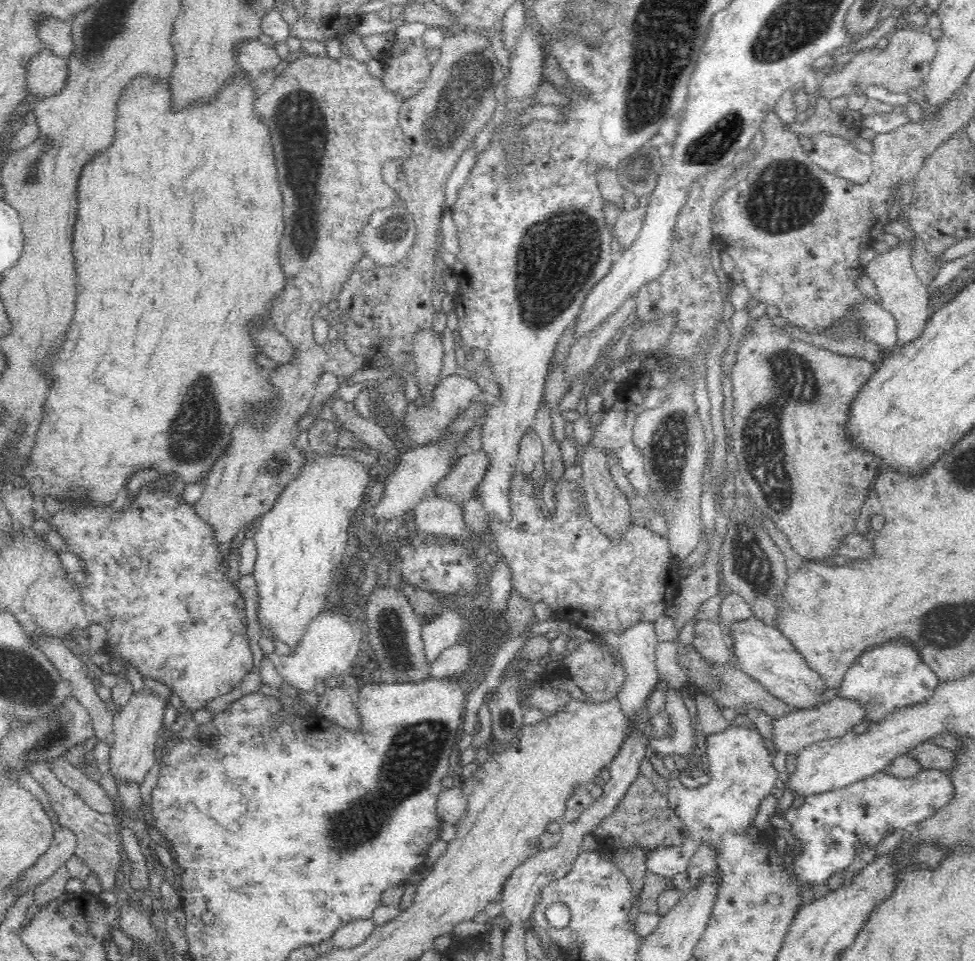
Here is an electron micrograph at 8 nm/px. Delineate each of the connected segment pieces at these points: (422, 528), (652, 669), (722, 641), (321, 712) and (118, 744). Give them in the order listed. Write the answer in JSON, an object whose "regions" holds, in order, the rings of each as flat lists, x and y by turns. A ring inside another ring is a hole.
{"regions":[[[432,492,414,508,416,530,413,538,427,538,430,535,456,538,464,534,464,513,462,504,444,499]],[[640,620,628,630,620,632,620,634,596,633,602,640,616,647,620,657,622,657,622,665,625,668,626,676,624,686,622,686,617,695,618,703,620,703,620,709,622,709,622,713,626,715,627,719,636,719,637,713,645,706,645,701,655,690,658,680,661,678,656,666,656,647,659,641,656,636,655,623,648,620]],[[716,619,697,620,694,632,692,645,706,661,717,665,730,664,732,652]],[[351,684,326,688,326,692,319,698,315,714,334,725,346,728,349,732,360,732,362,719,358,715,358,708,354,704,355,696]],[[145,687,142,692,134,692,124,710,114,715,115,740,110,751,110,771,115,782,132,782,139,785,155,765,158,732,164,727,165,709,168,704,169,700,160,698]]]}

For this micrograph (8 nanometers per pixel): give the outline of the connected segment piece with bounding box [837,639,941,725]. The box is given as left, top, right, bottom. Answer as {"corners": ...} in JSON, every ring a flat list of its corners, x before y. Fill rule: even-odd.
{"corners":[[896,639,865,650,846,671,837,697,856,700,865,709,865,720,871,725,884,720,890,712,924,704,934,696,940,683,939,677,932,667,924,663,916,647]]}

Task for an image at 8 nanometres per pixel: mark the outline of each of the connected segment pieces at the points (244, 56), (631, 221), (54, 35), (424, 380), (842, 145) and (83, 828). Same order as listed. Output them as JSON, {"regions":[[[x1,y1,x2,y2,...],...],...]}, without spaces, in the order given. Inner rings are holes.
{"regions":[[[256,38,246,40,236,48,236,59,252,78,260,76,264,70,279,70,284,65,274,47,269,47]],[[650,195,641,196,640,202,640,205,634,209,630,209,629,206,625,208,625,211,618,217,614,232,611,233,614,235,614,242,620,247,624,247,625,251,640,235,645,213,650,203]],[[49,17,38,24,38,35,44,48,50,49,56,56,68,58,72,54,72,29,67,20]],[[424,329,416,333,413,346,413,361,416,363,414,376,418,381,420,394,423,396,423,402,429,403,433,399,435,384,440,380,438,375,442,370,442,357,444,356,444,348,442,347,441,337,433,329]],[[820,132,813,136,800,134,799,141,810,160,830,174,849,180,854,184,866,184,870,176,872,176,873,162,871,157,860,152,850,140,842,136,836,136,829,132]],[[36,764,30,768,32,776,40,782,40,786,48,792,48,798,52,802,53,809,58,816,60,827,70,828,77,837,75,855,83,860,95,872,99,878,100,888,104,892,113,892,116,884,116,872,121,869,119,848,121,836,119,835,119,825,130,824,130,820,118,820,114,813,102,813,90,808,74,790,66,787,51,769,44,764]]]}

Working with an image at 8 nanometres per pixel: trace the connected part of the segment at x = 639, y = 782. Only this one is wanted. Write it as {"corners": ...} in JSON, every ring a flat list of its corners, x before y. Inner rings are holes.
{"corners":[[649,756,640,766,636,780,627,790,626,796,614,807,614,810,600,822,596,828,598,842,606,842,610,848,632,848,640,846,643,850,654,850,660,846,678,846,686,841,688,830,681,818,669,805,669,779,654,771]]}

